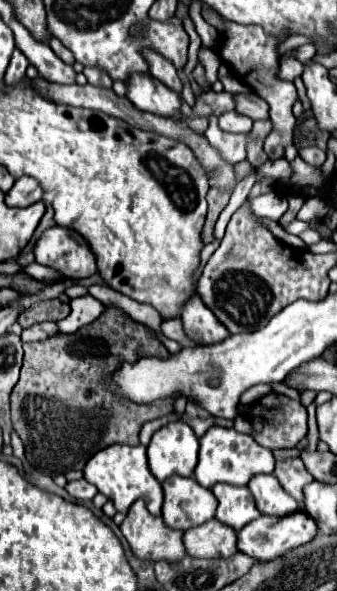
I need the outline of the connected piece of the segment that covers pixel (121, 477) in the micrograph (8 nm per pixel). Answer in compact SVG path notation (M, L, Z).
M112 444L112 446L96 452L94 458L90 458L84 466L84 478L90 484L94 484L98 488L98 492L102 492L108 500L112 500L116 510L122 514L126 514L130 504L138 498L142 498L146 502L146 508L150 514L154 514L154 516L162 514L160 512L162 510L162 486L148 470L146 448L142 444L138 444L138 446Z

